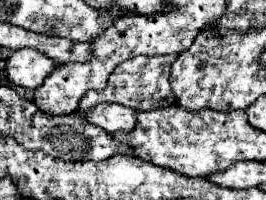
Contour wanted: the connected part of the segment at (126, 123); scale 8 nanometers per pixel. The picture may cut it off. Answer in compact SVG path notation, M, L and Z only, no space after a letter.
M96 104L88 114L84 114L86 122L100 126L108 134L116 130L130 132L136 126L136 110L120 104Z

